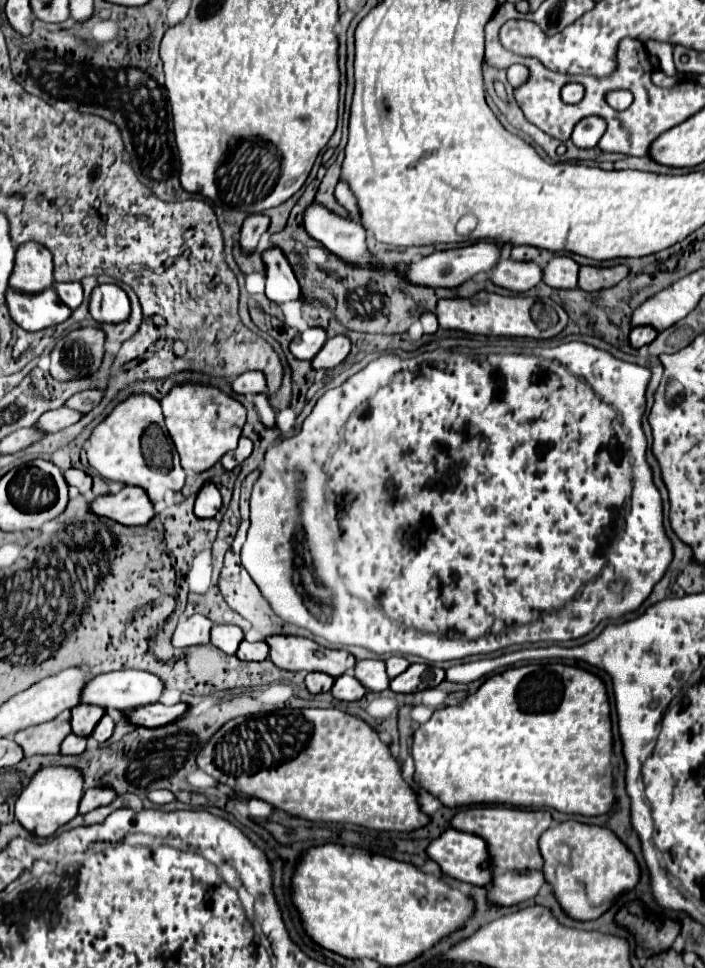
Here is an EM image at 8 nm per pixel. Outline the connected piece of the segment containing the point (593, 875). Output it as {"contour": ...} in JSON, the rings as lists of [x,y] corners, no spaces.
{"contour":[[[566,820],[556,828],[548,828],[540,836],[538,848],[544,858],[544,880],[552,886],[552,894],[566,916],[580,922],[602,916],[614,904],[614,896],[632,890],[640,878],[634,854],[628,852],[612,830],[602,826]]]}

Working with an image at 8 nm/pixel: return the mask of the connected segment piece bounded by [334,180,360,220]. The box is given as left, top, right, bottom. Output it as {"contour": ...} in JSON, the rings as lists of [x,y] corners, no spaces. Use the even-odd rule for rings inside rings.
{"contour":[[[340,180],[340,182],[336,184],[334,198],[336,198],[336,202],[348,212],[348,218],[352,218],[352,220],[360,220],[360,208],[358,208],[356,196],[352,194],[352,190],[348,188],[348,184],[346,184],[344,180]]]}

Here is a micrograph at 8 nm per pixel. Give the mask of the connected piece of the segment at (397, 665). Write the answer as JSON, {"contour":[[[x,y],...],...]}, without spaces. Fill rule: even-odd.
{"contour":[[[392,656],[392,658],[386,660],[386,668],[388,668],[388,676],[390,678],[400,676],[408,666],[410,666],[410,662],[406,658],[402,658],[402,656]]]}

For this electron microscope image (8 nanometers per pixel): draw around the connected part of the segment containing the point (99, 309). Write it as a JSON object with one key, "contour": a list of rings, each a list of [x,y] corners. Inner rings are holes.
{"contour":[[[100,284],[90,296],[90,314],[96,322],[118,324],[130,314],[130,300],[116,284]]]}

